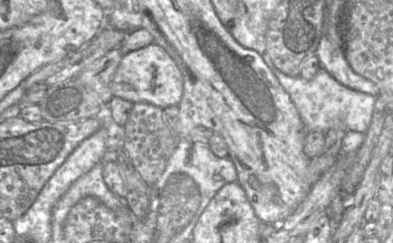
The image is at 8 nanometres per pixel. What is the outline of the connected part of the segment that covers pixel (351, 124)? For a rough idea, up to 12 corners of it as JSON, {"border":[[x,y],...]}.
{"border":[[320,67],[311,80],[276,69],[306,132],[366,133],[376,97]]}

